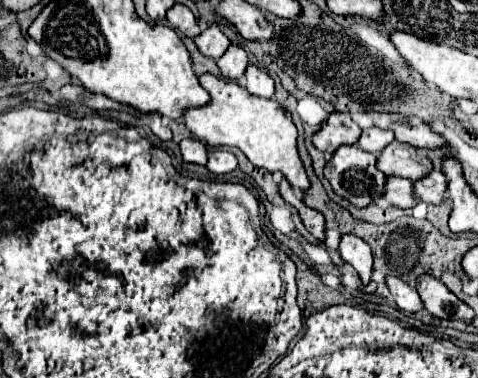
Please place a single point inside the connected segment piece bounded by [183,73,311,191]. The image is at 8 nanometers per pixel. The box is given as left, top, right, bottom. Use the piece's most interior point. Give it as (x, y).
(261, 128)

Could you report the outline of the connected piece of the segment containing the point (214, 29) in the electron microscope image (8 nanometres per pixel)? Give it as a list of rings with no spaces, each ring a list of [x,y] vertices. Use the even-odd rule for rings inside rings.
[[[211,25],[209,29],[205,29],[201,35],[197,35],[195,39],[195,45],[199,47],[199,51],[207,57],[213,57],[213,59],[219,59],[227,47],[229,47],[229,39],[227,35],[219,29],[219,25]]]

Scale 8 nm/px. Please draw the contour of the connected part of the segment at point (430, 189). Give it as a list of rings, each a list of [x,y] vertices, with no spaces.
[[[431,171],[427,177],[415,181],[415,195],[433,205],[441,205],[447,199],[447,177],[441,171]]]

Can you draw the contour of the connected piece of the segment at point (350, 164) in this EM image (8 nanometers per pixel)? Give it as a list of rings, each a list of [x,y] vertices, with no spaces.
[[[345,145],[345,147],[339,147],[333,155],[333,159],[327,163],[325,177],[329,179],[333,191],[339,197],[343,197],[343,199],[351,201],[355,207],[363,209],[363,207],[369,207],[375,197],[383,197],[387,175],[377,169],[377,157],[373,153],[367,153],[367,151],[359,149],[357,145]]]

